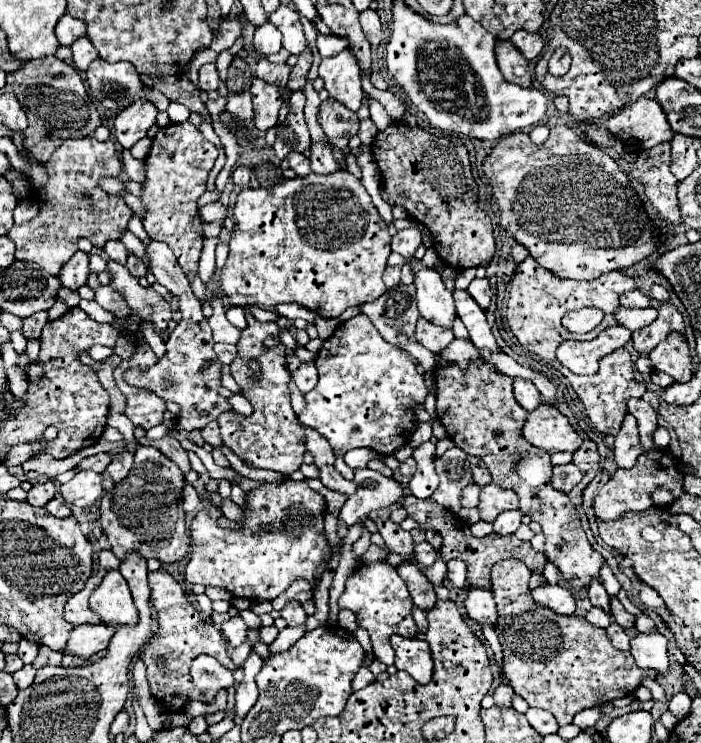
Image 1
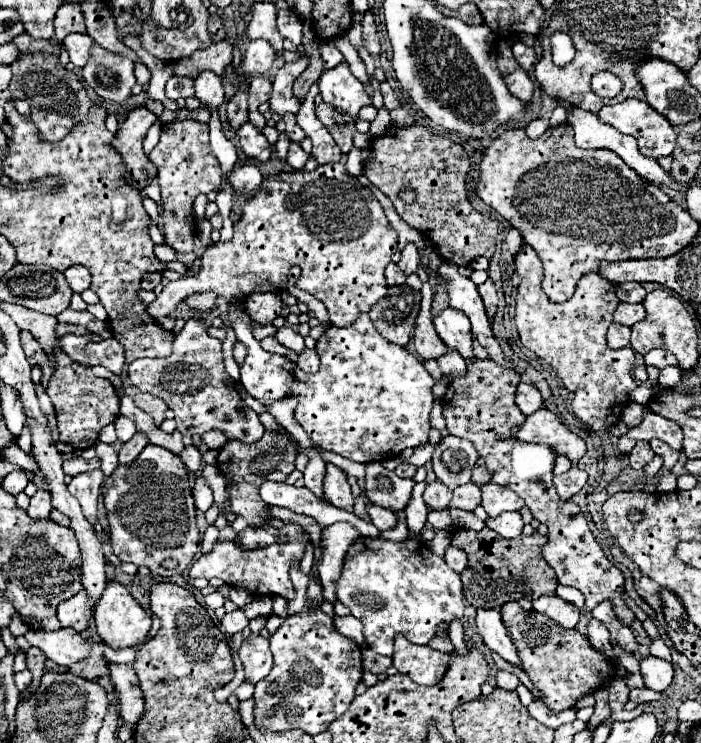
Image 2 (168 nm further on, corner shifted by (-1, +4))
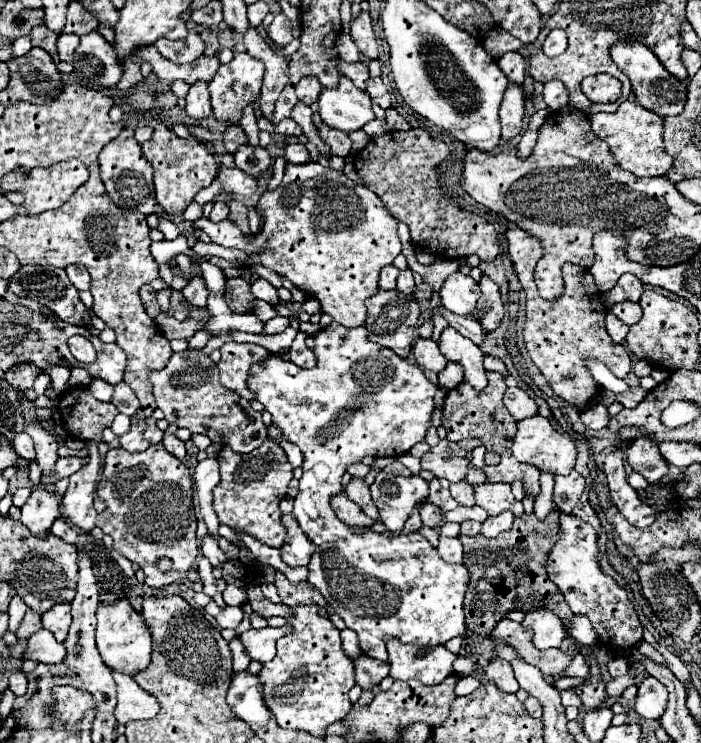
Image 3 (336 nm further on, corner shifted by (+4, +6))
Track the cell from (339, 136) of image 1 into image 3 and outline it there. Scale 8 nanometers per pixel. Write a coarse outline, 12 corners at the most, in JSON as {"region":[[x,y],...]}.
{"region":[[314,114],[320,138],[330,154],[346,158],[350,152],[348,134],[328,126]]}

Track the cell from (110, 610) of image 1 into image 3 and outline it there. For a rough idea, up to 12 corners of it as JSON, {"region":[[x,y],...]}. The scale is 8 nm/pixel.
{"region":[[128,600],[100,604],[96,648],[134,676],[150,664],[152,638]]}

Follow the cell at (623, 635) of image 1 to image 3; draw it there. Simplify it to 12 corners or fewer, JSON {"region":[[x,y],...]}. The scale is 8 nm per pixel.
{"region":[[630,674],[606,684],[610,698],[620,698],[624,688],[634,684]]}

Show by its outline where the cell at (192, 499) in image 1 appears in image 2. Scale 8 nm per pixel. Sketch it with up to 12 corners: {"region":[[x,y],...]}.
{"region":[[203,478],[195,482],[195,508],[205,512],[213,504],[213,492]]}

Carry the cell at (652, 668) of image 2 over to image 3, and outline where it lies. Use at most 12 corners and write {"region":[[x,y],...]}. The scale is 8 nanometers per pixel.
{"region":[[652,676],[638,688],[634,710],[640,718],[660,720],[668,690]]}

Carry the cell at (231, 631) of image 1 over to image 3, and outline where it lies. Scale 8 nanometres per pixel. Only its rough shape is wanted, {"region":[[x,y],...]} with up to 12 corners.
{"region":[[226,606],[216,622],[220,628],[236,628],[242,622],[242,608]]}

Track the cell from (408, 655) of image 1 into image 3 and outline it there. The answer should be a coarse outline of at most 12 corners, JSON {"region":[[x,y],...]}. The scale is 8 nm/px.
{"region":[[388,642],[394,680],[440,684],[456,654],[444,646]]}

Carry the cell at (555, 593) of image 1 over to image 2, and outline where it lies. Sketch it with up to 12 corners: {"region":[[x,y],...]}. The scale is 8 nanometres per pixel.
{"region":[[539,596],[533,610],[563,628],[575,628],[579,610],[559,596]]}

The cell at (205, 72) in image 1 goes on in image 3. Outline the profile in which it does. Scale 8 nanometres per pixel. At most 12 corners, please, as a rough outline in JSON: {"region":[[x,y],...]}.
{"region":[[196,82],[186,96],[186,114],[212,114],[208,84]]}

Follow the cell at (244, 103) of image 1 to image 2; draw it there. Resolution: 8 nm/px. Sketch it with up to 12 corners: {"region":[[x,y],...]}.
{"region":[[251,120],[237,130],[249,158],[267,162],[269,142]]}

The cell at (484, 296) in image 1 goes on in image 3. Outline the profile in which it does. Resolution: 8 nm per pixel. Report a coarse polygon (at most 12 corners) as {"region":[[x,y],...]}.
{"region":[[482,276],[478,322],[484,332],[500,326],[504,302],[498,284]]}

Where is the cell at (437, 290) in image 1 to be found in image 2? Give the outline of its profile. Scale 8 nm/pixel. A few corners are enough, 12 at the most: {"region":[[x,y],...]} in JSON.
{"region":[[461,310],[433,316],[439,338],[463,358],[473,356],[471,326]]}

